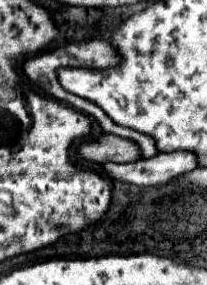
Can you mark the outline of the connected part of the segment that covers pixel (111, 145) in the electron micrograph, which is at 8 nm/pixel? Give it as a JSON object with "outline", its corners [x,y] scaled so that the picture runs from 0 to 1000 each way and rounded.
{"outline":[[[498,470],[478,477],[469,491],[440,491],[440,498],[401,498],[382,519],[372,519],[372,540],[401,554],[401,561],[430,561],[430,568],[652,568],[671,561],[671,526],[662,526],[662,505],[604,491],[604,484],[565,484],[565,477],[527,477],[527,470]]]}

